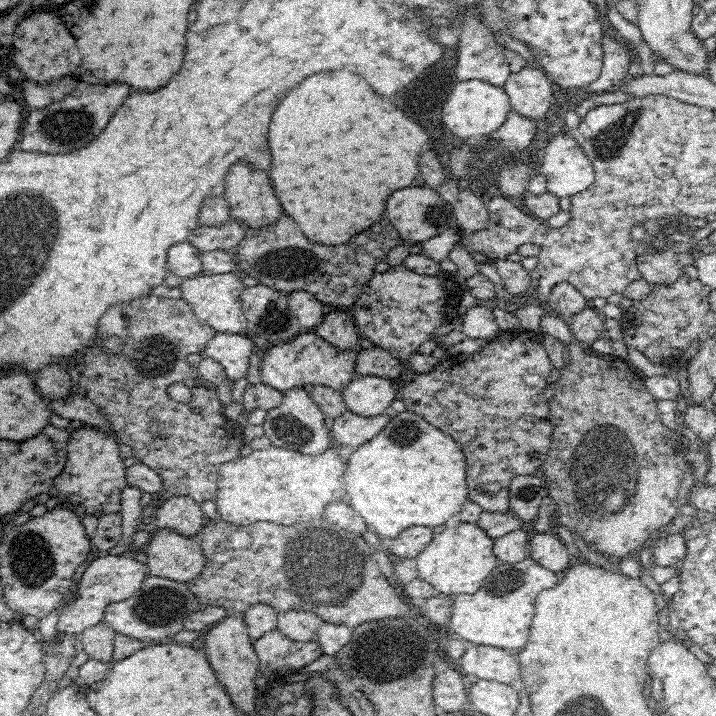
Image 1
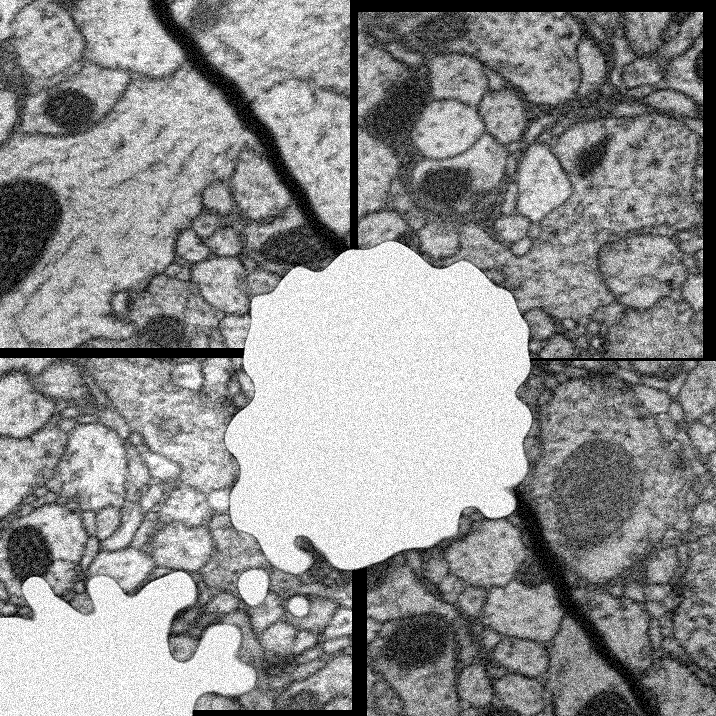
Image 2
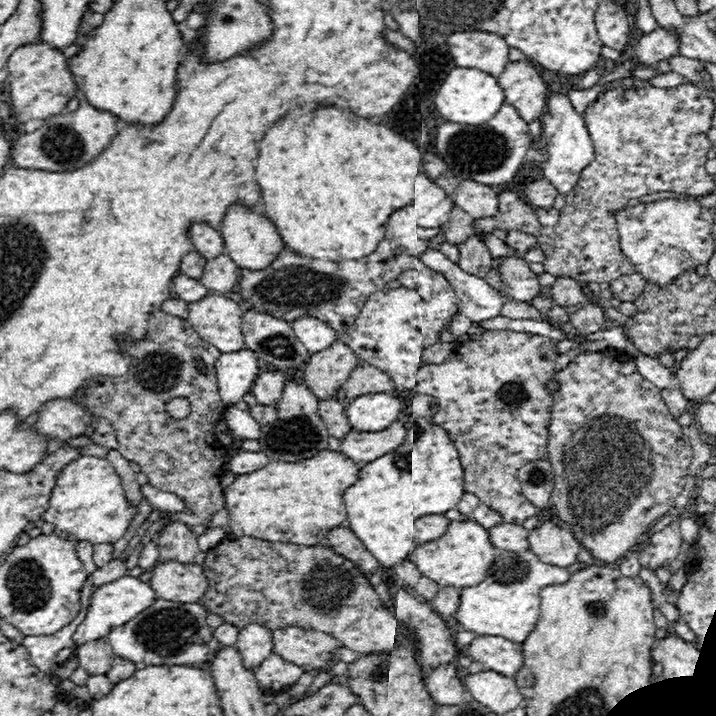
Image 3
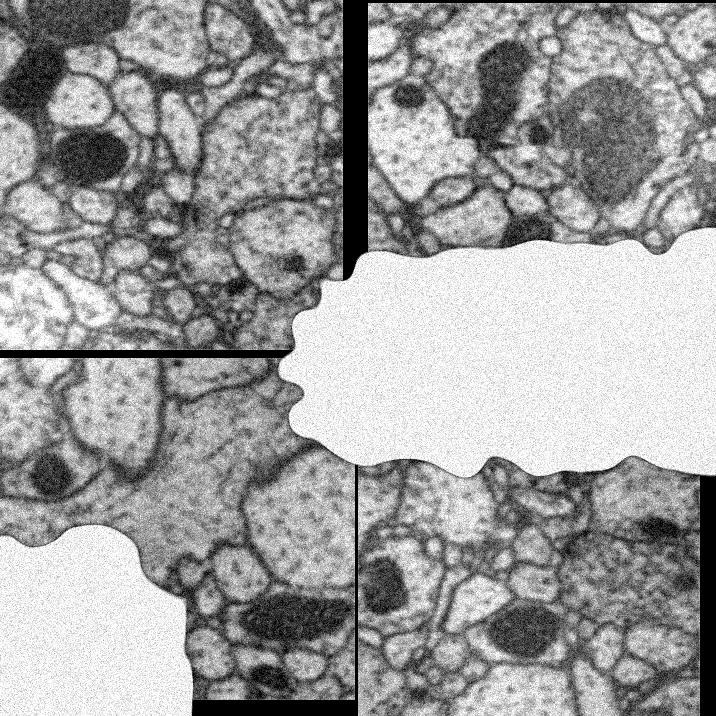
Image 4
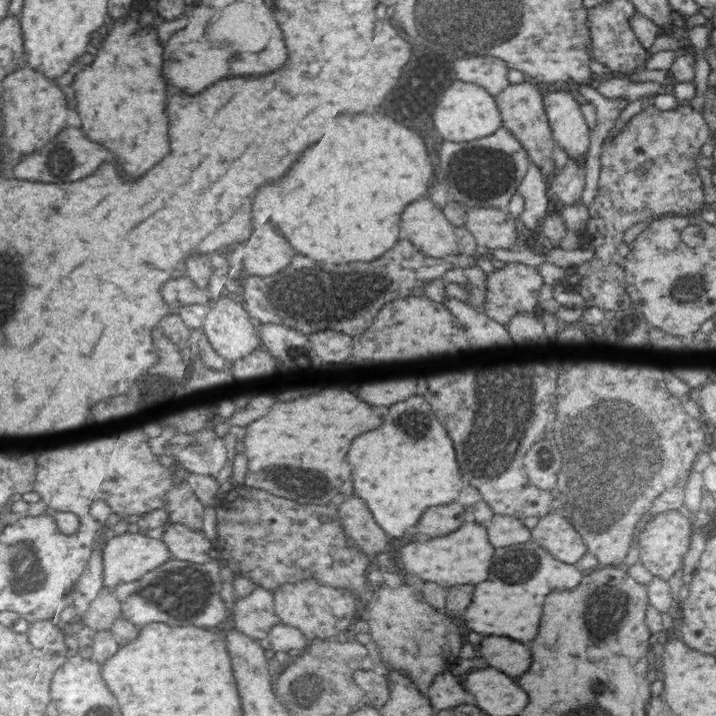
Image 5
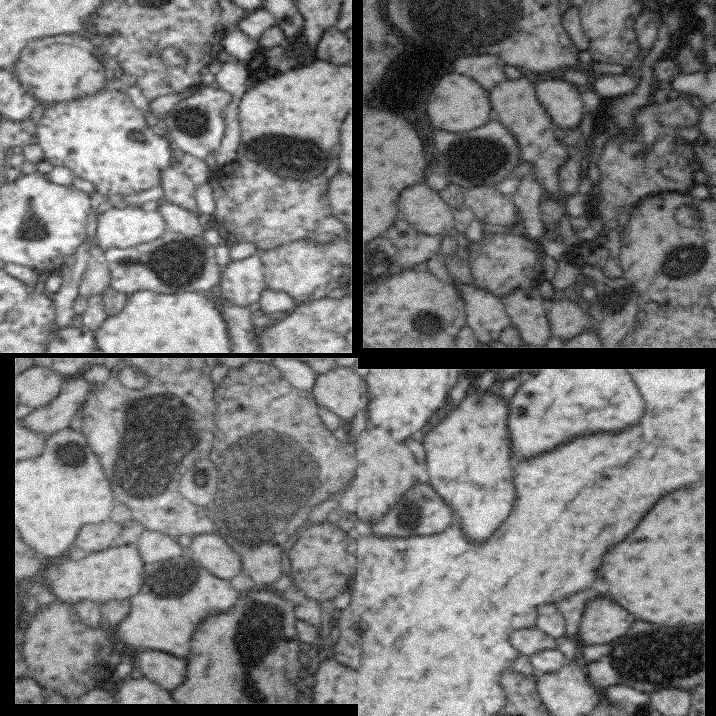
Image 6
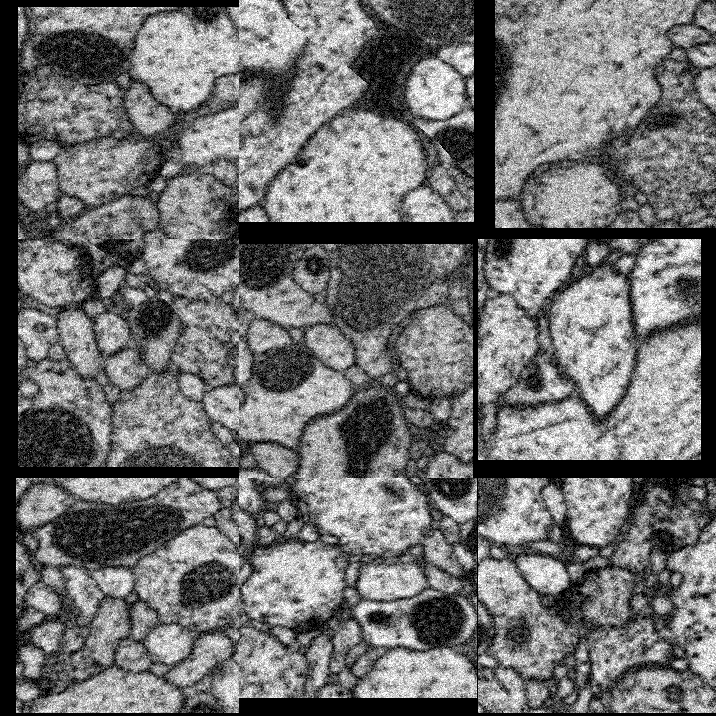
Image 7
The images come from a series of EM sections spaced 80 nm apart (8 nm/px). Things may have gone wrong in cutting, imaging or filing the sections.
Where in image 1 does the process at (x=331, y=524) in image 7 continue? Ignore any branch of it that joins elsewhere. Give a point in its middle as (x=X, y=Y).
(x=95, y=474)

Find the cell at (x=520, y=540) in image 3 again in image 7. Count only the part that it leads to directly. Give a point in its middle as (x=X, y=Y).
(x=263, y=336)

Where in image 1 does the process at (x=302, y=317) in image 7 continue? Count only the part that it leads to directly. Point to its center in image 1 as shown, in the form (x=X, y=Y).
(x=492, y=403)

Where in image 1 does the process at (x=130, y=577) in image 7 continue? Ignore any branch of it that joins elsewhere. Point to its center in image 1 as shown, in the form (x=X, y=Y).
(x=311, y=313)

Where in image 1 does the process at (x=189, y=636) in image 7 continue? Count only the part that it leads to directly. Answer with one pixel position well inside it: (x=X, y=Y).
(x=370, y=396)

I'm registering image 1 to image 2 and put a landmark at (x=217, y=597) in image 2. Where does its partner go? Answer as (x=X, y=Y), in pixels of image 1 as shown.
(x=212, y=611)

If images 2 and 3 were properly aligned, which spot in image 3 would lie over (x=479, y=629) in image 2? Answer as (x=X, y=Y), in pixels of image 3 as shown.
(x=451, y=625)

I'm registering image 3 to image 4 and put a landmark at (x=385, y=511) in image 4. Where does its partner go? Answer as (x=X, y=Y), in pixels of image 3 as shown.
(x=32, y=515)

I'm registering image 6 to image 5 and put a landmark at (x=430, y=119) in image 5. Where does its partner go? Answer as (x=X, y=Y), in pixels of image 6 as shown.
(x=427, y=110)

